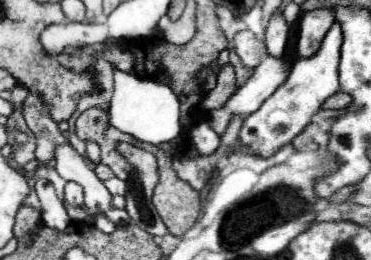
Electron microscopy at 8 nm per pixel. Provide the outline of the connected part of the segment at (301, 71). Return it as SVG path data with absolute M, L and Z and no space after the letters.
M333 23L331 29L327 31L325 39L321 41L319 51L313 57L297 59L289 79L255 113L245 117L239 139L251 155L271 157L283 145L291 143L311 123L313 115L323 109L323 103L341 89L341 85L339 85L341 43L343 43L341 25Z

